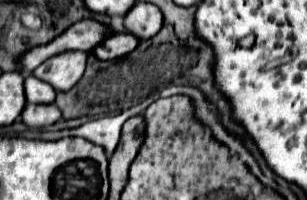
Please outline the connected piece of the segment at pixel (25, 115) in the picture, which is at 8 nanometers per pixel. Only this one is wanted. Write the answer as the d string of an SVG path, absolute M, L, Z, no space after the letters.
M26 104L22 110L22 122L30 128L50 126L60 118L60 110L54 104Z

